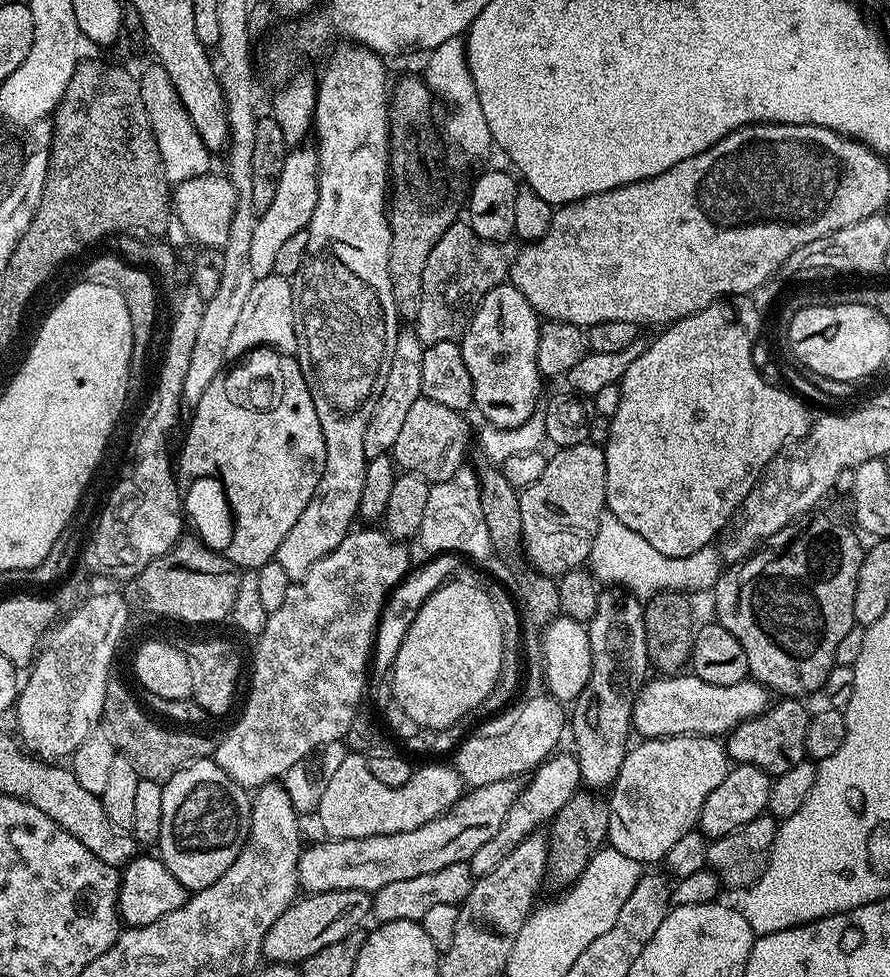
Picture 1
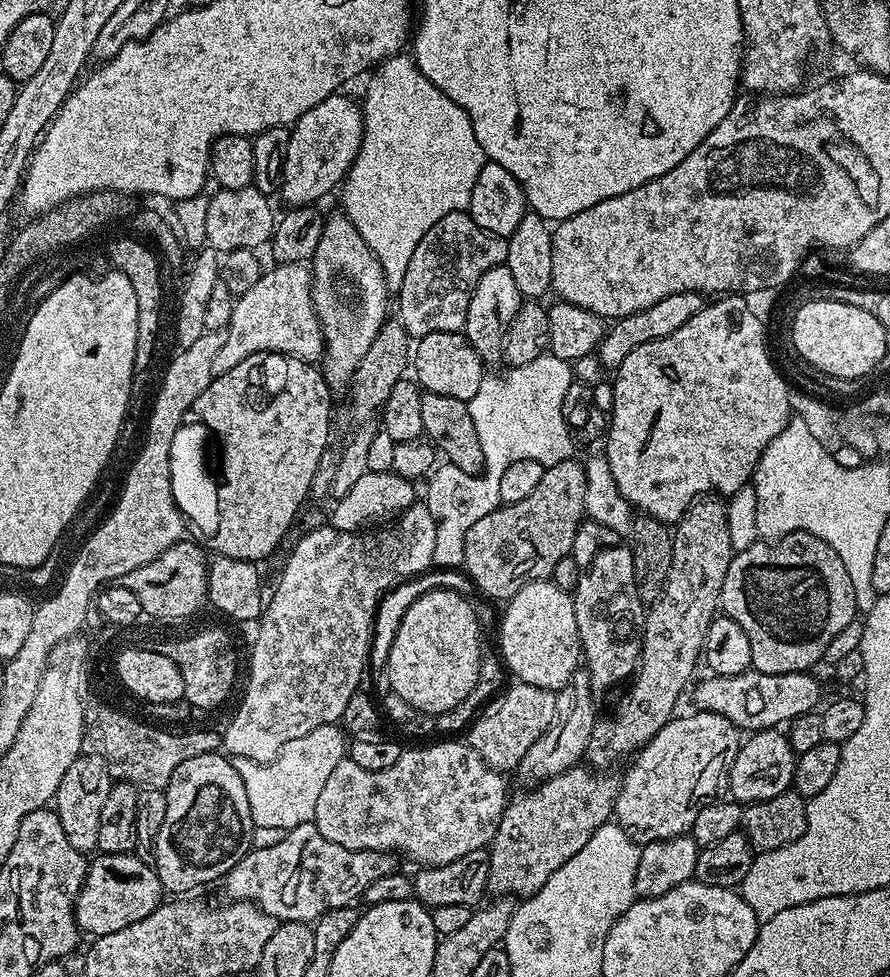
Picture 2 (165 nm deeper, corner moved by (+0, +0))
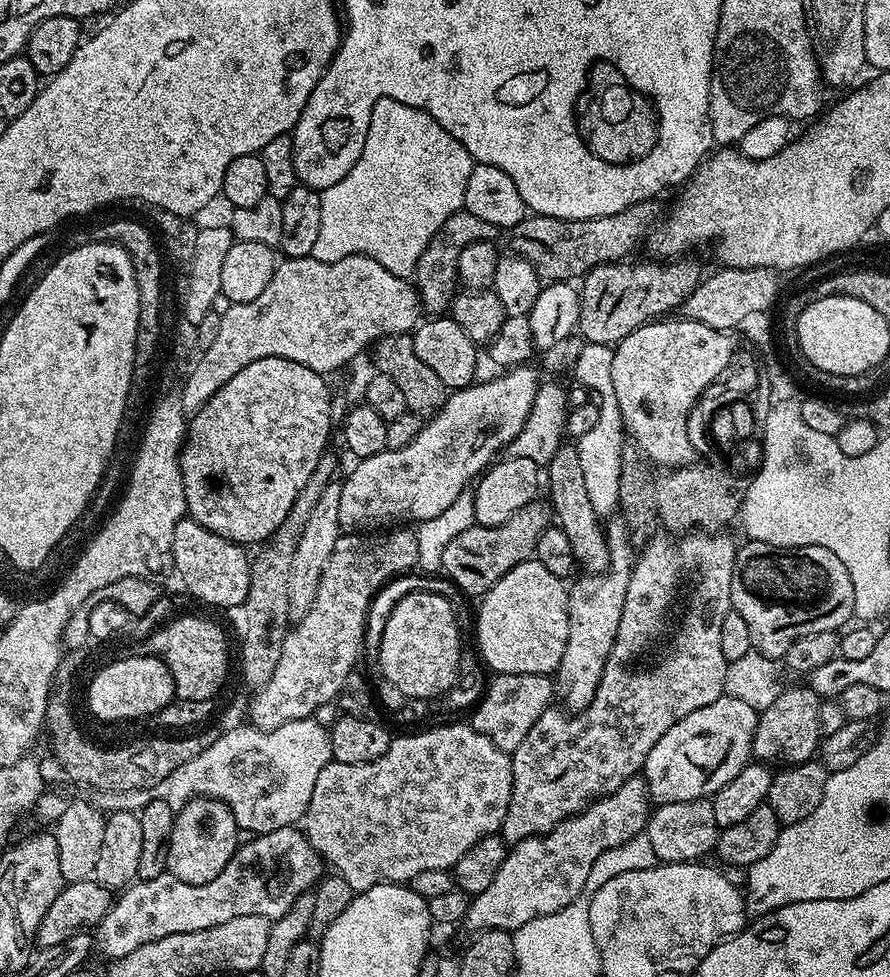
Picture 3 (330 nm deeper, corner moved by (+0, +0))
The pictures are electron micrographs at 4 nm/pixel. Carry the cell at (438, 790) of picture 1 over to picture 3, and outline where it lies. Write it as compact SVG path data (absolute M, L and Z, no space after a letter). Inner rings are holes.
M471 723L444 724L441 728L432 728L429 732L416 732L413 736L397 735L390 742L386 754L382 758L374 758L374 762L361 764L343 764L337 760L326 765L322 774L318 774L318 782L314 786L314 794L310 794L310 806L304 811L302 831L307 836L310 846L319 854L325 865L334 867L335 875L346 878L350 882L353 893L365 892L379 884L404 884L414 878L414 874L422 874L422 870L455 869L458 858L466 854L482 838L497 835L503 829L506 810L510 806L512 793L512 757L503 752L490 738L478 734Z

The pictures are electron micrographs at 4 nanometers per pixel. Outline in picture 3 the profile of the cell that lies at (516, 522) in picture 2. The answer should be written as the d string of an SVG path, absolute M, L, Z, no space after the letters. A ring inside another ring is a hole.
M540 498L522 506L522 510L518 510L514 518L506 518L502 526L482 526L474 523L472 527L458 534L458 538L451 539L443 551L441 558L443 575L451 580L463 595L465 592L468 596L476 596L475 598L483 597L484 593L494 586L494 582L502 578L502 574L514 570L514 566L518 566L523 560L533 559L538 538L542 538L542 534L549 526L550 508Z

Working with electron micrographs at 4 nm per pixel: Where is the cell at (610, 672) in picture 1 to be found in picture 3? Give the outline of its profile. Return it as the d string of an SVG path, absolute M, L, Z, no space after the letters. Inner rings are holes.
M565 442L554 454L554 458L546 465L546 496L550 501L551 511L558 519L558 527L566 530L566 538L574 546L574 558L577 565L584 564L583 571L588 574L603 574L608 570L610 550L608 549L608 533L602 523L602 517L594 510L594 502L590 502L590 493L586 491L586 478L582 478L582 458L579 447L575 443Z

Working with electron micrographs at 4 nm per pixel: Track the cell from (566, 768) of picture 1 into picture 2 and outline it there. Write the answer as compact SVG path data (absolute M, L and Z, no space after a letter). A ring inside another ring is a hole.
M578 670L556 693L556 705L554 706L554 722L526 750L526 758L514 769L514 776L524 783L524 786L535 786L541 784L544 780L554 778L566 770L577 767L584 760L584 751L590 742L590 734L594 730L594 722L598 718L596 712L596 700L592 690L592 684L588 680L588 673L584 670Z

